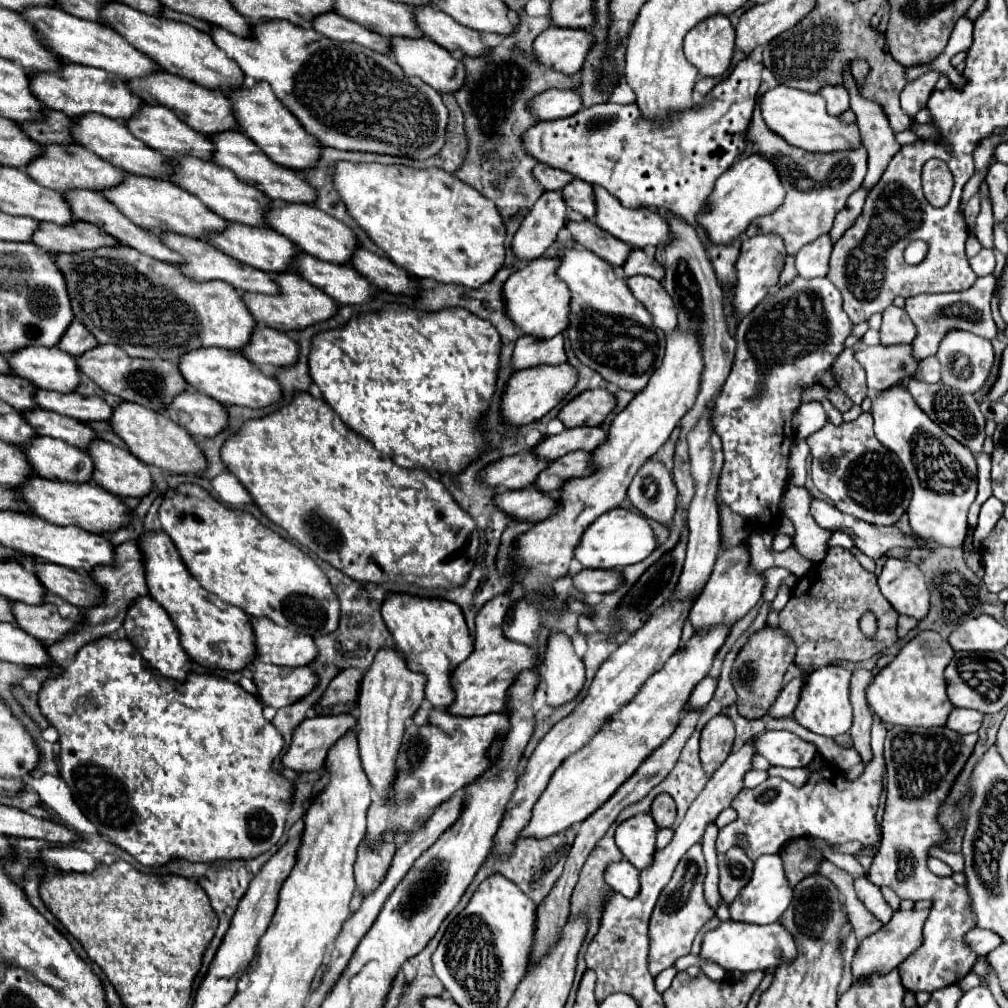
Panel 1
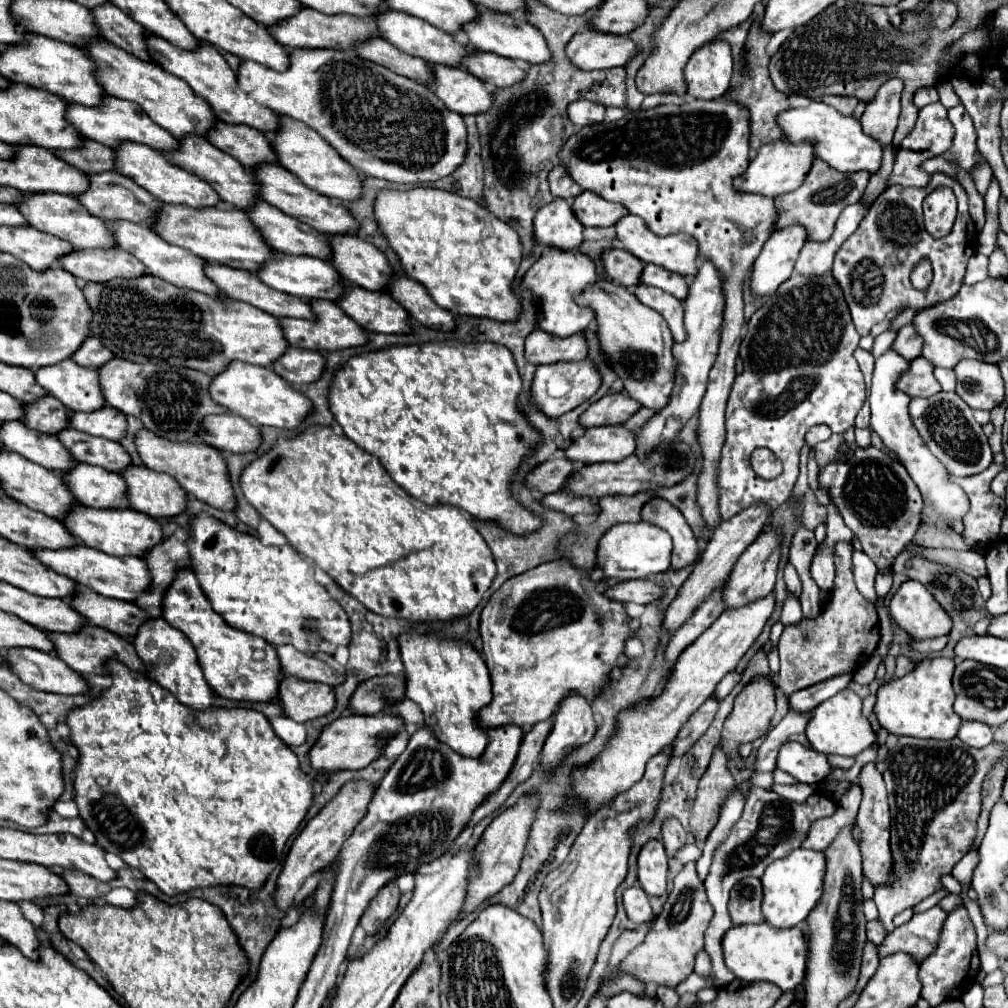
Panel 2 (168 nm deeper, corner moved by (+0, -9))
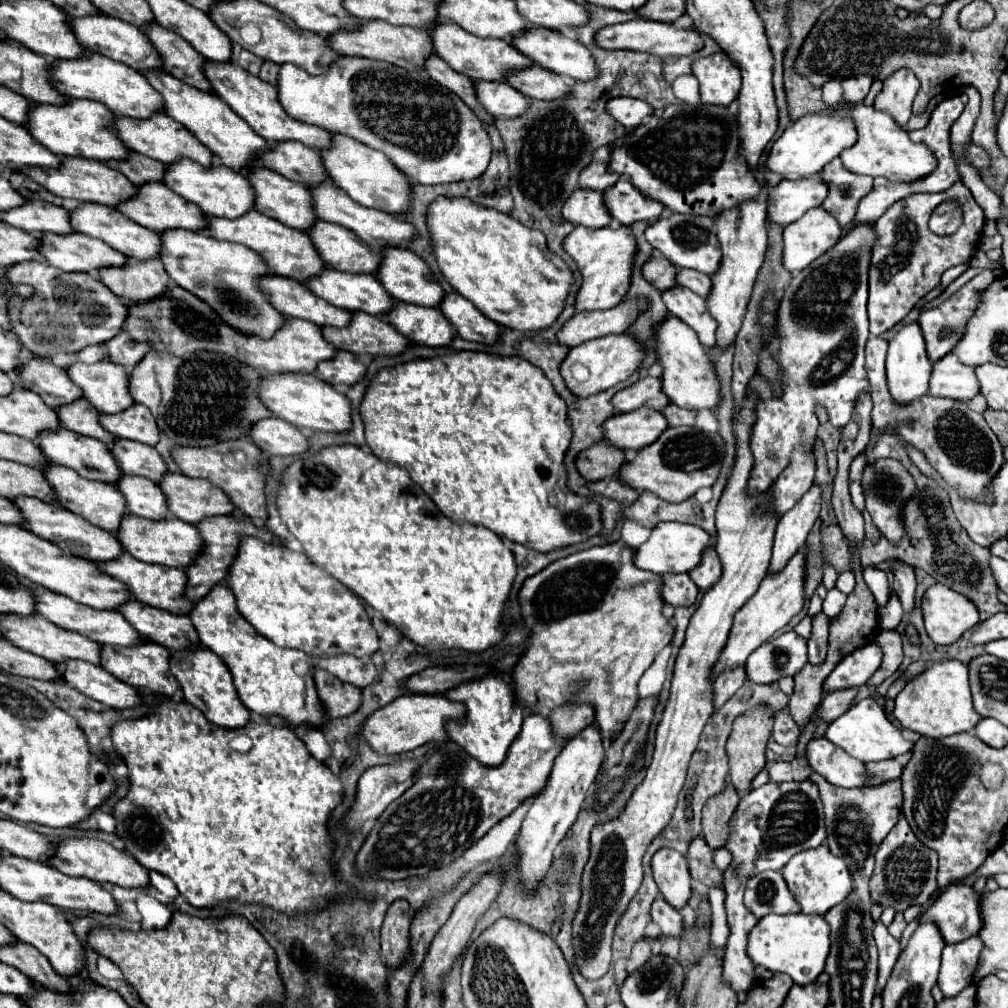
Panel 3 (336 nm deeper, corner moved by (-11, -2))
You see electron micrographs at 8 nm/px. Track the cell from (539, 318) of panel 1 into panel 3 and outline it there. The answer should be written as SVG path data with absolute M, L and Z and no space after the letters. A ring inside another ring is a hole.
M575 226L575 230L565 238L565 252L577 262L583 274L583 284L575 302L577 312L607 310L627 296L637 254L637 242L629 226L619 226L617 230L611 230L609 226L599 230Z

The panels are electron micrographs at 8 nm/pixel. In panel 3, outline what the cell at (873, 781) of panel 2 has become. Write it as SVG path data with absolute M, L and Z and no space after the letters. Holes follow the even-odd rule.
M899 816L897 826L887 834L883 844L879 846L875 854L875 872L869 880L869 892L871 900L875 904L891 906L897 912L907 910L909 906L925 904L931 894L937 890L937 856L935 850L927 848L917 840L917 836L911 832L911 826L907 824L905 816Z

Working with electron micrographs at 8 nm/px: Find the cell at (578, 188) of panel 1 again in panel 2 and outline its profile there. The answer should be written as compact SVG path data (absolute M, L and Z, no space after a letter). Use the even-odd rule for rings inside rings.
M592 191L580 193L572 201L572 211L584 227L610 227L628 213L620 203L610 203Z

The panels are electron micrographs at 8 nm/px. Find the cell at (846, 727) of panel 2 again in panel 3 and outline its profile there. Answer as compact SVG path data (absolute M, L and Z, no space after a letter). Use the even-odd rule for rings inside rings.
M873 698L857 702L843 716L833 720L825 738L831 740L833 744L837 744L839 748L843 748L849 756L861 760L861 762L889 760L889 758L895 758L899 754L905 754L913 748L913 742L903 738L901 730L887 720L883 708Z

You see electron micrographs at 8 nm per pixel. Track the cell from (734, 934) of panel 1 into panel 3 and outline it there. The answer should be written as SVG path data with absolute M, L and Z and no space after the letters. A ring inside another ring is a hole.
M769 914L757 922L749 932L747 954L759 966L771 972L783 972L793 978L795 984L811 984L825 970L825 960L831 948L831 930L823 916L807 914Z

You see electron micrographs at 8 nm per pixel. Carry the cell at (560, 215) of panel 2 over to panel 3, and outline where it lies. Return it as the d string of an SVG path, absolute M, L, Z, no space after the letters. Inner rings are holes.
M579 188L571 194L563 206L563 216L569 222L587 228L603 228L611 222L611 216L603 204L603 192L593 192L589 188Z

